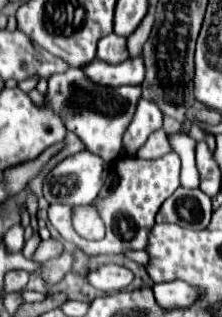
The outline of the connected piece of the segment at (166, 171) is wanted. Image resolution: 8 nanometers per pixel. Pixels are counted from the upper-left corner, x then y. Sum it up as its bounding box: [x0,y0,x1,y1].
[48,151,180,255]

